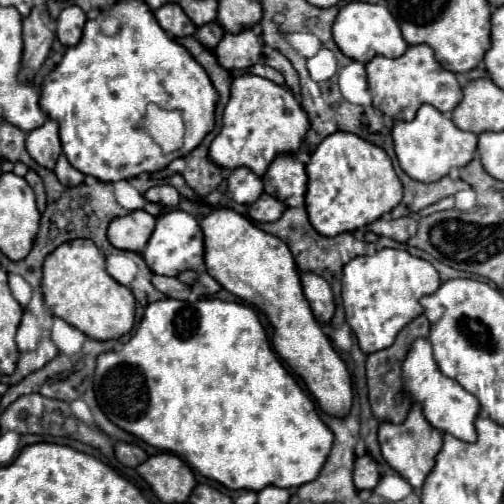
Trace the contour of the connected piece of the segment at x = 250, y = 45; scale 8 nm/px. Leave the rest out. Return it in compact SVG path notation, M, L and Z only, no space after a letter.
M241 29L241 33L225 33L213 51L225 69L247 69L261 61L263 41L251 29Z

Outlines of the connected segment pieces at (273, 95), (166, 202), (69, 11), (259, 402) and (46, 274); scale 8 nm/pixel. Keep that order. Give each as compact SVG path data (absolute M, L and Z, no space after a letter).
M243 73L231 83L231 99L223 113L223 129L209 147L209 159L225 169L245 165L253 173L263 175L279 153L295 153L299 149L307 129L307 113L287 87L259 75Z
M157 185L145 193L145 199L151 203L157 203L161 207L177 207L181 201L181 195L171 185Z
M67 7L61 11L57 19L57 37L63 45L77 45L83 33L83 25L87 21L87 15L79 7Z
M179 299L155 301L145 309L145 317L139 323L139 329L135 331L131 341L123 345L121 351L101 353L97 357L97 369L95 369L95 381L93 383L95 383L97 401L103 409L103 413L115 425L119 425L121 429L133 433L135 437L143 439L145 443L149 443L149 445L153 445L161 451L169 451L169 453L179 455L195 471L199 471L207 479L219 481L227 489L259 491L259 489L265 489L267 485L289 489L289 487L299 487L303 483L309 483L309 481L317 479L317 475L319 475L319 471L321 471L321 467L323 467L323 463L325 463L325 459L331 451L331 445L333 445L333 433L321 421L313 399L299 387L295 377L283 367L277 353L273 351L273 345L267 337L265 327L261 325L255 309L251 309L249 305L227 303L227 301L221 301L221 299L199 299L195 303L185 303L185 301L179 301Z
M89 239L59 245L43 263L43 299L51 313L83 331L89 339L119 339L135 325L135 297L105 271L105 255Z

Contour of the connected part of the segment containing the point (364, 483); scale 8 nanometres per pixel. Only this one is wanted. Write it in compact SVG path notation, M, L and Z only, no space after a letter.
M367 453L363 457L355 459L355 469L353 469L353 483L355 487L361 489L375 489L375 485L379 483L379 471L377 471L377 463L375 459Z

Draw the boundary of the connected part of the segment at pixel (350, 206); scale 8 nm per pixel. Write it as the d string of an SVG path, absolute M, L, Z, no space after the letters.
M337 131L325 137L307 163L307 177L307 215L313 229L323 237L365 227L397 207L403 197L403 185L391 157L381 147L353 133Z

